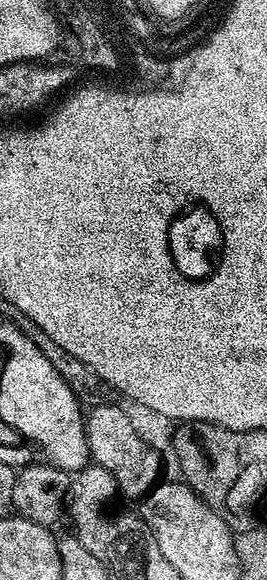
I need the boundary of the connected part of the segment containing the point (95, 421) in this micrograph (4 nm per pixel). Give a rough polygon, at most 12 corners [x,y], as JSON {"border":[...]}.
{"border":[[116,405],[88,411],[91,460],[119,494],[159,480],[160,455]]}

